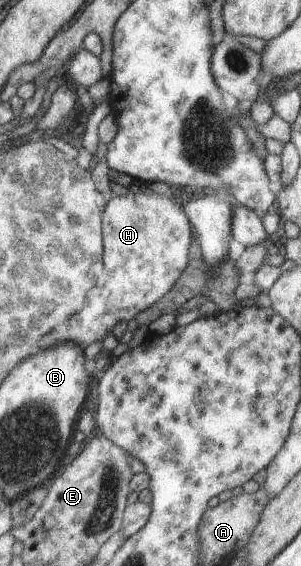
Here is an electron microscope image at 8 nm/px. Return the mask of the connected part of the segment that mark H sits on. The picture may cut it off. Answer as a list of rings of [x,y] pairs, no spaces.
[[[145,192],[111,197],[104,207],[102,232],[103,274],[89,290],[84,307],[41,338],[39,348],[67,341],[86,348],[92,342],[103,341],[117,322],[129,322],[173,288],[189,262],[194,238],[191,221],[177,202]]]

